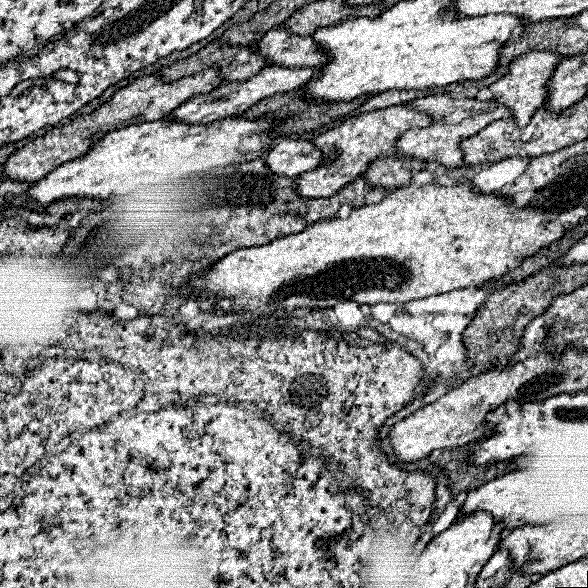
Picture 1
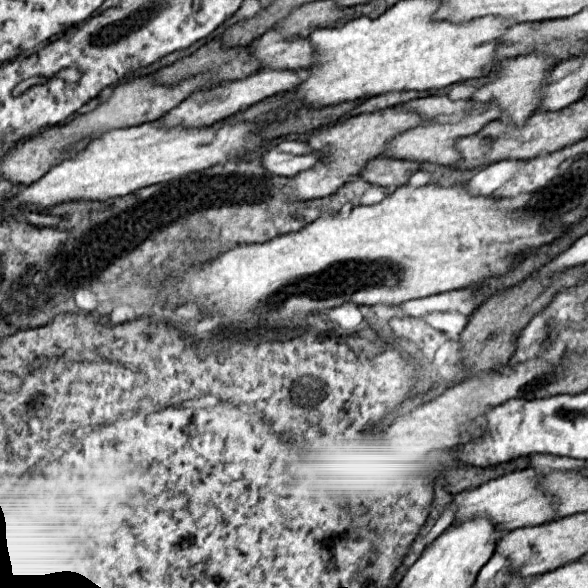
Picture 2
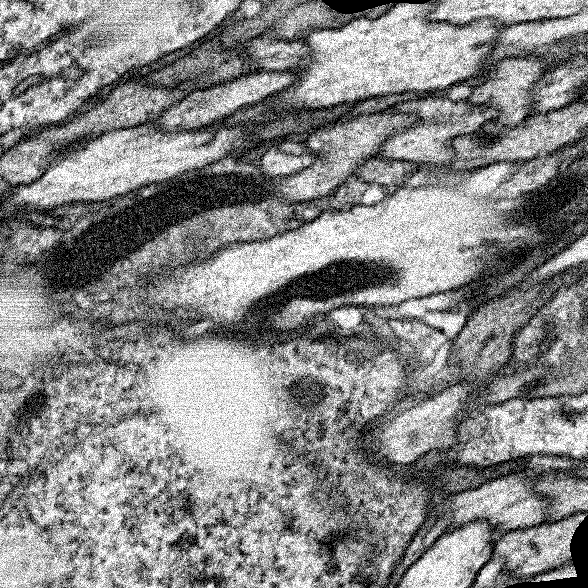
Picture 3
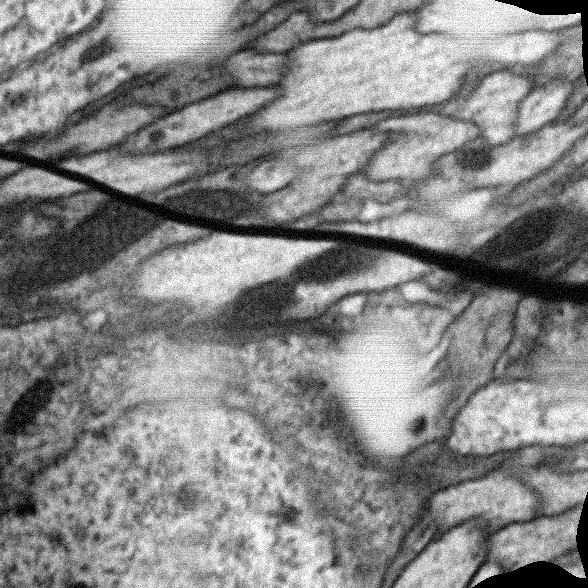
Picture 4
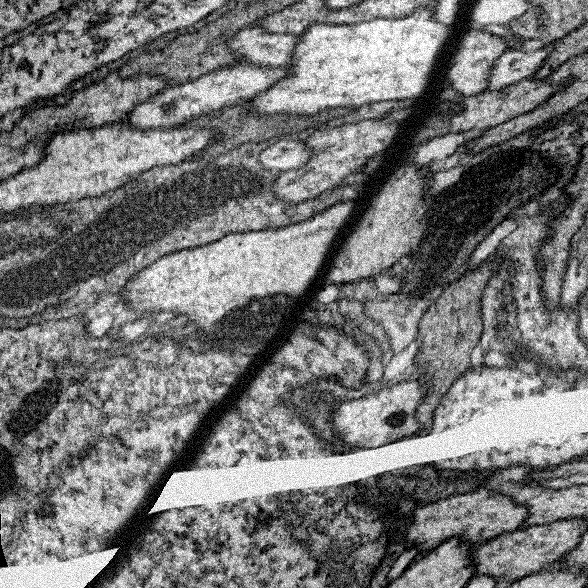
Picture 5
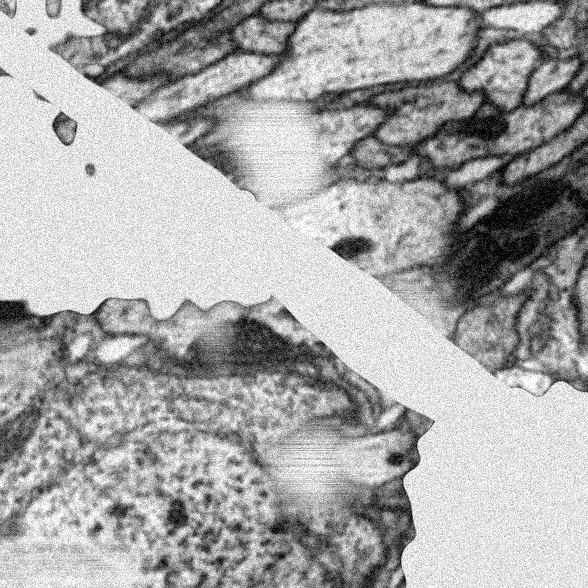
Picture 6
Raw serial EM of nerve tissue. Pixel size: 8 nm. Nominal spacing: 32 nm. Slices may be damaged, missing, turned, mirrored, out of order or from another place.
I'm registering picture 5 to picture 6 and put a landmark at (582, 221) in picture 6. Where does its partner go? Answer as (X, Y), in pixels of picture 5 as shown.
(541, 188)

